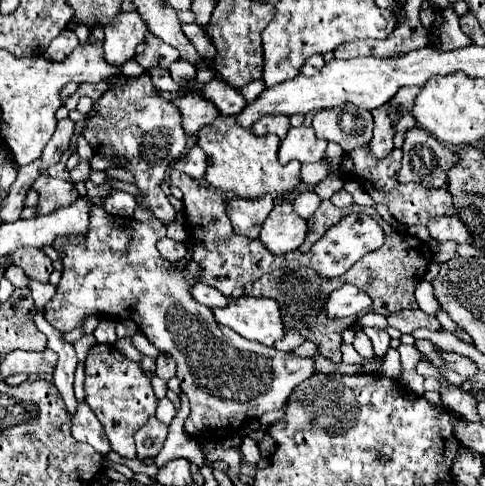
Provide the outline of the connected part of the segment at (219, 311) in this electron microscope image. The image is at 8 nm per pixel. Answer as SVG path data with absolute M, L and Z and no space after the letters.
M233 298L227 308L215 308L213 314L219 324L265 346L273 346L285 334L279 302L271 298Z

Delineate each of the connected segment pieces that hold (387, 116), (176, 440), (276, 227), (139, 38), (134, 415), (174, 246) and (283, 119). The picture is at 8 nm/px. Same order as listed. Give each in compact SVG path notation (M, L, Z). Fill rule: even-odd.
M403 86L385 106L371 112L375 130L369 146L377 158L385 158L393 150L393 136L397 132L407 132L417 124L417 120L411 118L411 108L419 92L421 86Z
M181 394L181 408L175 416L175 420L171 422L168 428L167 438L165 440L163 450L157 458L153 458L153 464L157 468L165 466L169 460L173 458L187 458L189 462L197 464L199 468L205 464L205 456L203 452L199 450L197 442L193 436L189 436L185 430L183 430L183 422L189 414L189 402L187 402L187 396Z
M291 200L277 202L265 224L261 226L259 240L273 254L287 254L297 250L305 240L305 220L301 220L291 206Z
M137 10L117 14L117 18L105 26L105 60L109 64L125 64L135 56L135 48L143 42L145 36L145 20L141 14L137 14Z
M95 344L85 360L85 402L103 424L111 448L123 458L135 458L133 438L141 428L141 418L151 418L159 404L141 364L125 358L113 344Z
M167 236L157 242L157 248L159 248L161 256L167 258L169 262L177 262L177 260L181 260L181 258L187 256L185 244L181 244L181 242L177 242L177 240L171 240L171 238L167 238Z
M265 116L261 118L255 126L253 126L253 132L257 136L265 136L265 134L277 134L281 140L285 138L285 134L289 132L289 118L287 116Z

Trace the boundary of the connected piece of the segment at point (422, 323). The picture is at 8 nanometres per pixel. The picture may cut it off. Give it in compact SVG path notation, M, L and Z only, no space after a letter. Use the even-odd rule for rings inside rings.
M401 310L391 316L387 316L389 326L397 328L403 334L411 334L417 328L429 328L429 330L441 330L441 324L435 316L425 314L423 310Z

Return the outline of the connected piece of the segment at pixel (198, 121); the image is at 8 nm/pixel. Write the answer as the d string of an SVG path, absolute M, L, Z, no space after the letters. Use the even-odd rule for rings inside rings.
M201 94L175 98L173 104L181 110L181 126L187 134L199 132L203 126L211 124L219 116L219 110L211 102L207 102Z

